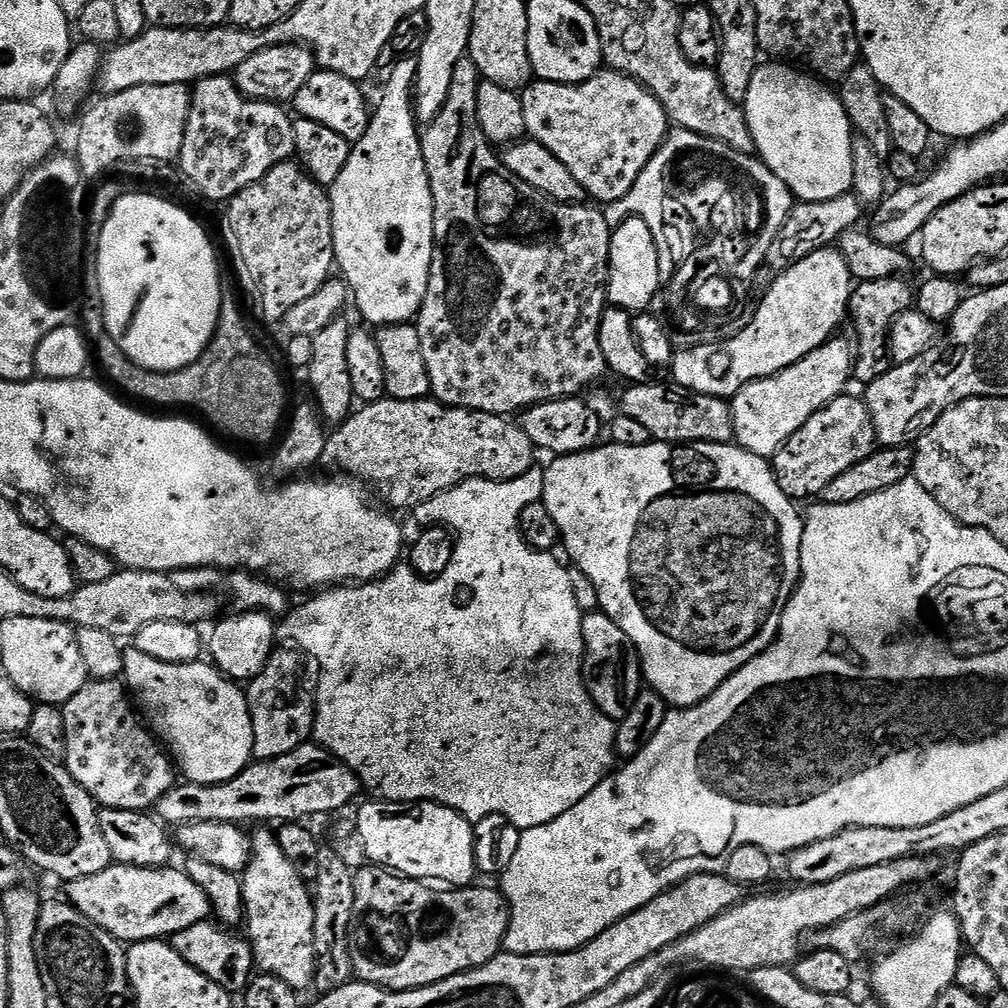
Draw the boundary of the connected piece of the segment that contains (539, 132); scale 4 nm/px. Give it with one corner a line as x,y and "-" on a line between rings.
601,70
589,80
580,84
555,84
549,80
536,80
523,89
520,96
522,114
526,114
526,133
537,140
578,182
589,197
593,196
601,205
610,205
628,194
642,170
654,158
654,154
664,145
670,131
670,121
663,106
654,94
639,82
621,72

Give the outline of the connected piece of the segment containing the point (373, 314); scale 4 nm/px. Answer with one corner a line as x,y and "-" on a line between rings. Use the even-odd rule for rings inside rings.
405,56
395,62
388,89
380,105
377,108
375,105
371,113
366,134
358,143
351,145
346,166
330,187
335,267
348,285
354,304
360,307
361,314
372,326
406,324
419,312
426,298
434,242
434,202
426,162
422,158
421,133
414,115
417,57

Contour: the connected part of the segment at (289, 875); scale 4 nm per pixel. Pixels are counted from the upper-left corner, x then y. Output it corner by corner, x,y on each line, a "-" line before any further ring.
275,831
251,833
252,861
242,873
247,939
261,973
282,978
292,988
311,989
316,979
314,906
309,885
294,870
294,862
282,854

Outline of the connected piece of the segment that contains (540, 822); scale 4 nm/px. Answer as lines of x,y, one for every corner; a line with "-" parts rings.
534,466
530,470
526,470
526,474
522,474
513,480
467,480
458,486
454,486
450,490
446,490
442,494
438,494
434,498
430,498
426,502
422,502
414,509
414,516
420,523
420,526
439,526
447,528
454,533
456,541
456,549
450,558
450,566
446,566
446,570
441,576
435,578
425,578
410,566
397,566
391,572
381,576
379,580
369,580
367,582
357,583
355,586
332,586
327,590
320,590
315,593
313,600
308,600
300,609
289,611
287,615
279,621
278,636
281,641
291,642
301,653
310,655
316,659
316,664
320,667
320,685
315,685
314,695
316,697
316,727
314,729
315,743
319,744
328,752
335,754
346,766
350,766
353,772
360,777
360,783
365,789
368,788
373,792
375,799
380,802
391,802
394,804
406,804
409,802
431,802
434,804
444,804
448,808
452,808
456,812
460,812
470,821
481,820
490,814
502,814
506,818
510,818
510,822
514,822
514,826
521,830
525,828
533,828
534,826
546,826
550,822
554,822
554,818
558,818
562,814
566,814
566,810
570,810
570,806
578,806
578,802
582,802
582,798
586,798
586,794
590,794
590,790
594,790
604,781
605,776
613,771
614,765
612,760
616,756
616,725
617,721
612,720
608,715
596,707
596,703
590,698
588,687
584,684
584,673
582,671
582,661
584,658
584,639
582,638
582,622
585,618
585,613
580,611
578,606
578,598
574,598
574,586
570,586
570,574
565,565
560,565
555,560
555,555
552,552
538,552
531,548
525,542
520,533
520,515
526,506
537,503
544,494
544,468

